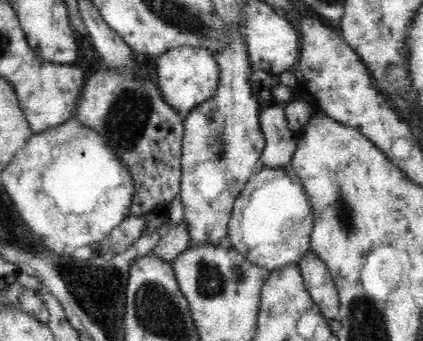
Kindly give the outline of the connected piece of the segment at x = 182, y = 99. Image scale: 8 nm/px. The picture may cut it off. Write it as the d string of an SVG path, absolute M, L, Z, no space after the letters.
M191 46L172 48L156 58L155 81L163 100L184 116L195 105L207 100L218 87L220 72L209 49Z

